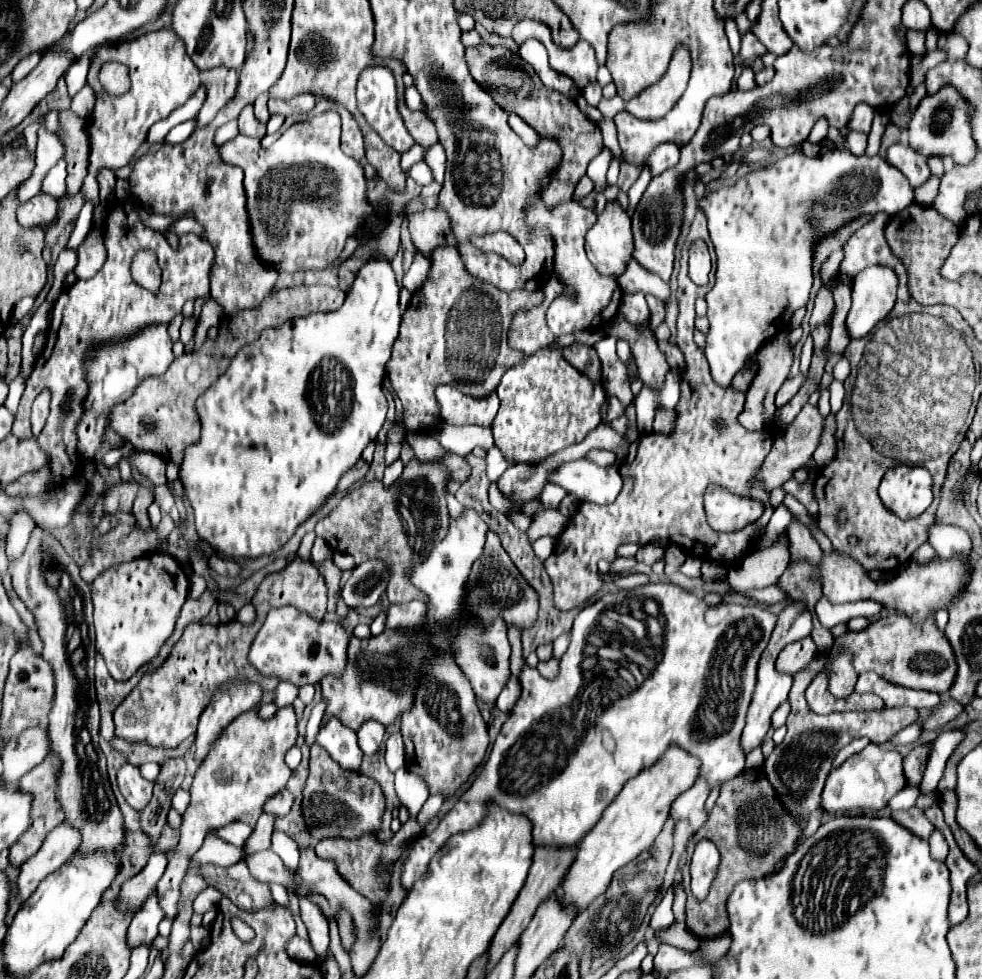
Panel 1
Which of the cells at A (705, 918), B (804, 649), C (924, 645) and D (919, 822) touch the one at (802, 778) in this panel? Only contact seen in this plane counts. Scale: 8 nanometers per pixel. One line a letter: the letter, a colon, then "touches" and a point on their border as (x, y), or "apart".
A: touches (778, 798)
B: touches (807, 664)
C: touches (850, 656)
D: apart

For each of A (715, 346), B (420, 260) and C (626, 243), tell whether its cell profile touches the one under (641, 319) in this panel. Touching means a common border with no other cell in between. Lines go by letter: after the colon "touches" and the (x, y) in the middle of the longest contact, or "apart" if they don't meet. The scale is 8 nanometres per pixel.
A: apart
B: apart
C: apart

